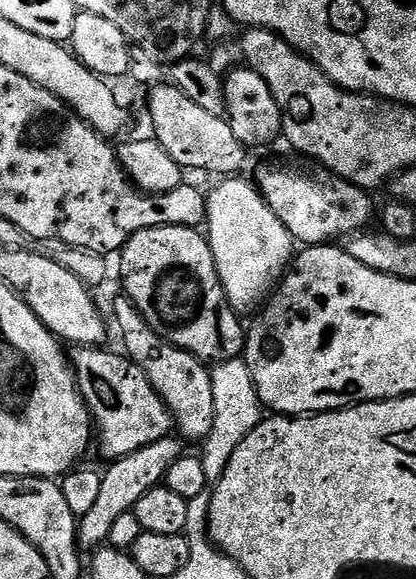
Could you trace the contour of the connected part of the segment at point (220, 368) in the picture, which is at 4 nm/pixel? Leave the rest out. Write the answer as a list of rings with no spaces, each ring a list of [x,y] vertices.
[[[242,357],[215,364],[211,370],[211,386],[214,398],[214,427],[203,442],[204,449],[200,451],[199,458],[205,468],[208,483],[215,485],[225,473],[226,464],[239,443],[263,421],[264,408],[260,404],[260,396],[257,395],[248,364]]]

